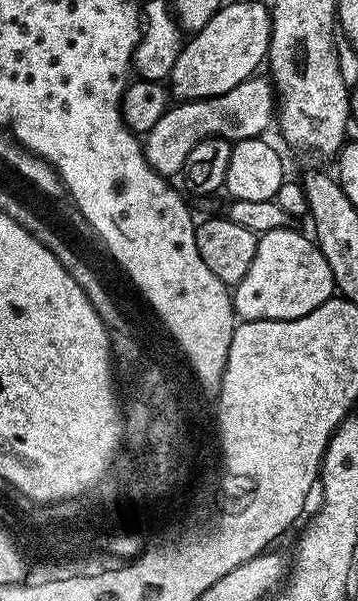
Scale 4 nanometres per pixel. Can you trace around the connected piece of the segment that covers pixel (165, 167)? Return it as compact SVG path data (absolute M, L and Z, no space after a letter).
M254 76L231 88L229 94L220 94L214 98L194 98L181 100L170 105L159 116L155 128L144 135L145 159L155 172L172 179L180 175L191 148L207 137L227 138L235 143L244 138L259 138L265 129L275 122L275 87L268 77Z

